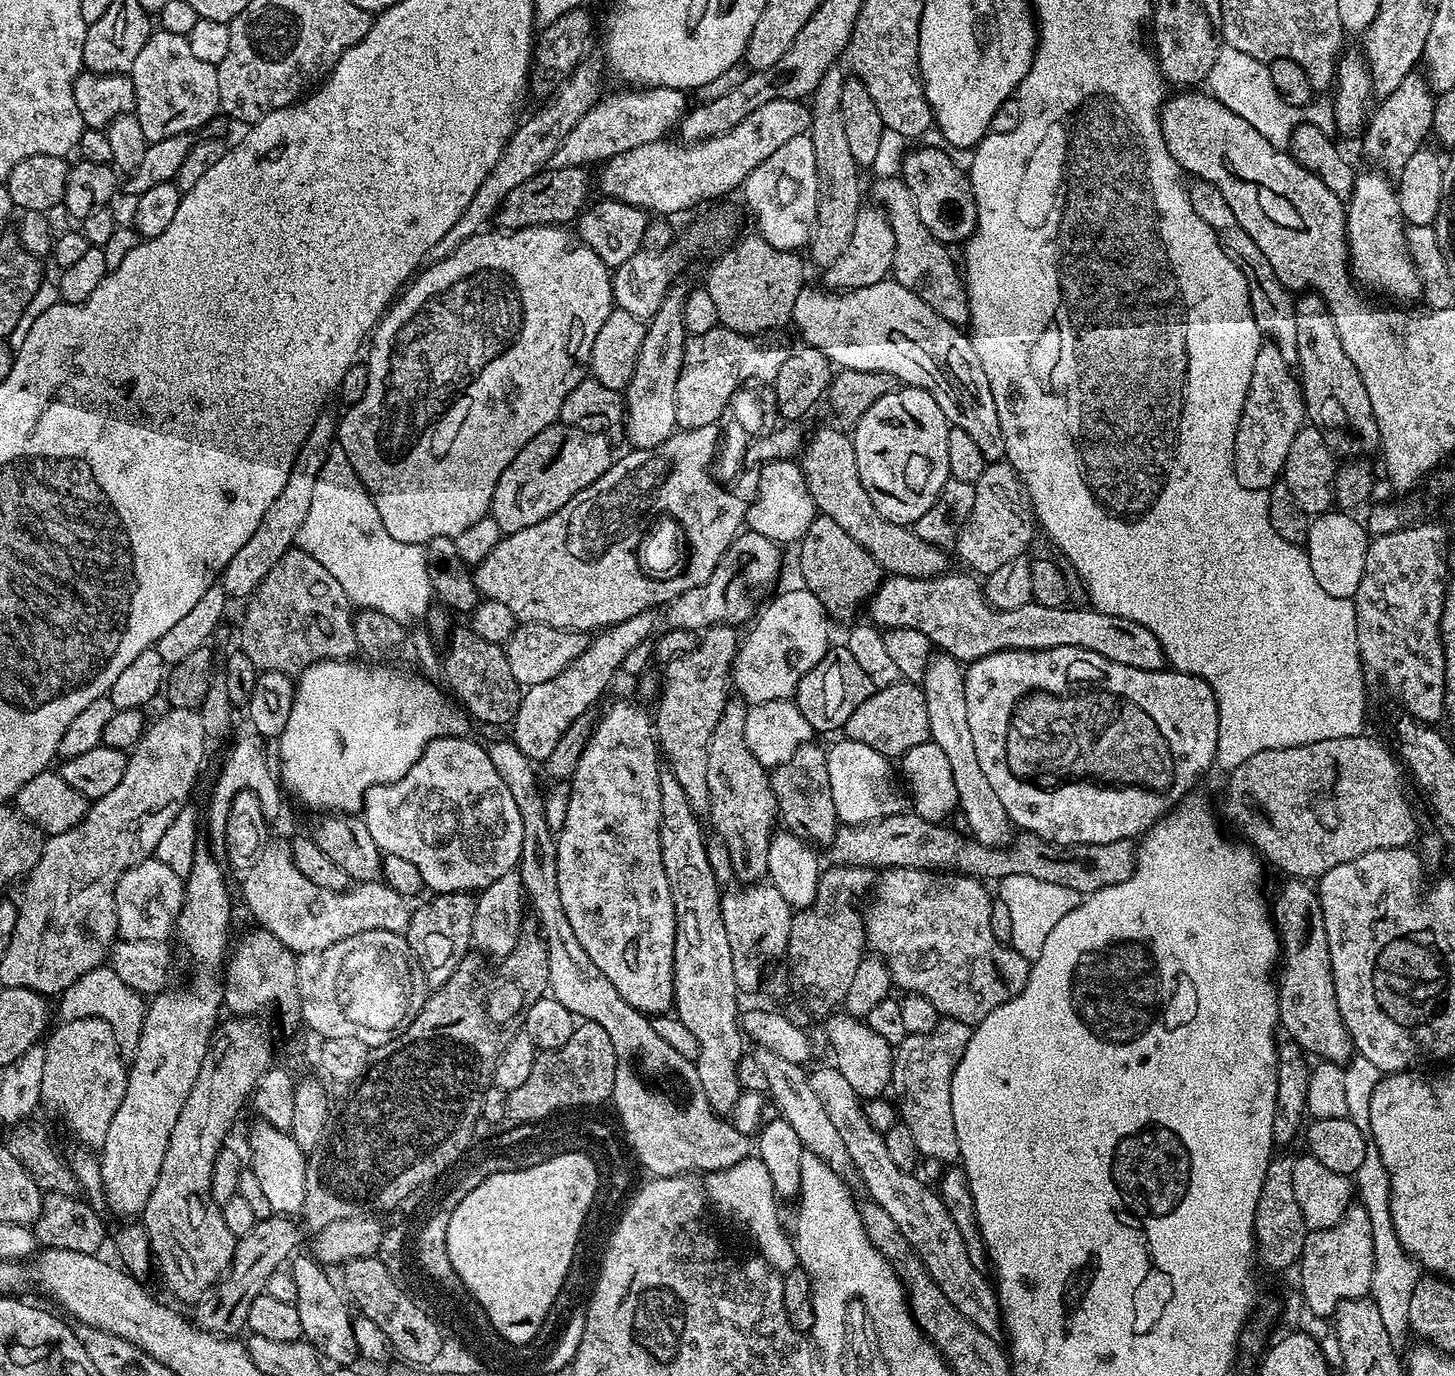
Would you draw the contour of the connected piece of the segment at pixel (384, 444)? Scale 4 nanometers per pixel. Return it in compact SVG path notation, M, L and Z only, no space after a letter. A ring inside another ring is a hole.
M554 224L488 231L477 232L476 235L466 238L462 246L455 248L446 258L429 263L399 293L398 299L384 313L370 336L366 357L369 385L365 397L349 407L344 412L345 416L341 415L338 420L338 443L342 446L346 458L350 458L354 474L358 474L362 486L370 494L378 510L378 518L382 518L382 526L386 526L390 538L398 538L398 542L427 546L434 538L455 538L462 534L462 530L466 530L466 526L474 526L478 518L489 515L494 486L498 486L502 470L506 470L506 466L514 462L526 442L530 442L538 434L542 434L542 430L559 421L566 394L570 394L570 390L574 390L574 386L578 386L578 382L582 382L589 375L594 338L598 338L602 322L610 318L614 307L612 272L604 265L602 258L598 258L598 254L590 250L590 246L580 241L575 231Z

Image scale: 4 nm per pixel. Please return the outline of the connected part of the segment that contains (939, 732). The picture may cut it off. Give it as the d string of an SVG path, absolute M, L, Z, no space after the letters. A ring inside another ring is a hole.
M936 654L928 661L922 687L926 698L926 715L930 718L930 740L938 745L950 762L959 799L958 812L964 815L969 828L967 831L972 839L991 848L998 848L1007 845L1013 835L1014 825L1009 820L1006 806L1002 806L998 794L990 790L990 782L986 782L982 766L978 766L974 737L970 734L970 718L966 718L964 673L961 661L955 660L953 656Z

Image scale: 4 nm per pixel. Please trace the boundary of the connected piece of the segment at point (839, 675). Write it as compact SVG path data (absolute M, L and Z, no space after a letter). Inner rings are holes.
M832 646L829 647L821 661L798 682L794 699L798 710L802 710L802 718L810 722L813 733L820 734L820 732L832 732L835 728L836 731L843 729L846 718L850 718L850 714L854 714L854 710L862 706L862 702L866 702L866 698L870 698L873 691L870 677L864 673L862 666L858 666L858 662L854 662L854 654L850 654L847 646L840 646L840 648Z

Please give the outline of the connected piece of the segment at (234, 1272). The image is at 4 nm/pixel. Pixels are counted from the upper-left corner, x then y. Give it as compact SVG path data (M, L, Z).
M279 1214L265 1216L257 1219L254 1230L250 1230L250 1234L237 1239L232 1264L223 1279L215 1285L216 1296L205 1295L195 1305L197 1308L194 1322L199 1328L205 1328L207 1332L219 1336L230 1337L245 1331L254 1298L265 1295L270 1274L285 1267L290 1257L297 1251L295 1248L300 1244L300 1232L296 1229L296 1222L295 1219Z

